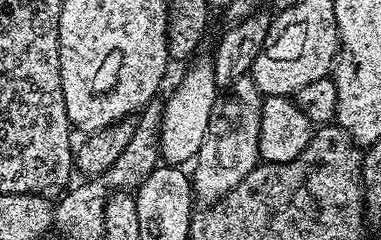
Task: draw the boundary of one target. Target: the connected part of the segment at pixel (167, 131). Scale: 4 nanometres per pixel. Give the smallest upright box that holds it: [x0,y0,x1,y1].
[160,60,218,167]

